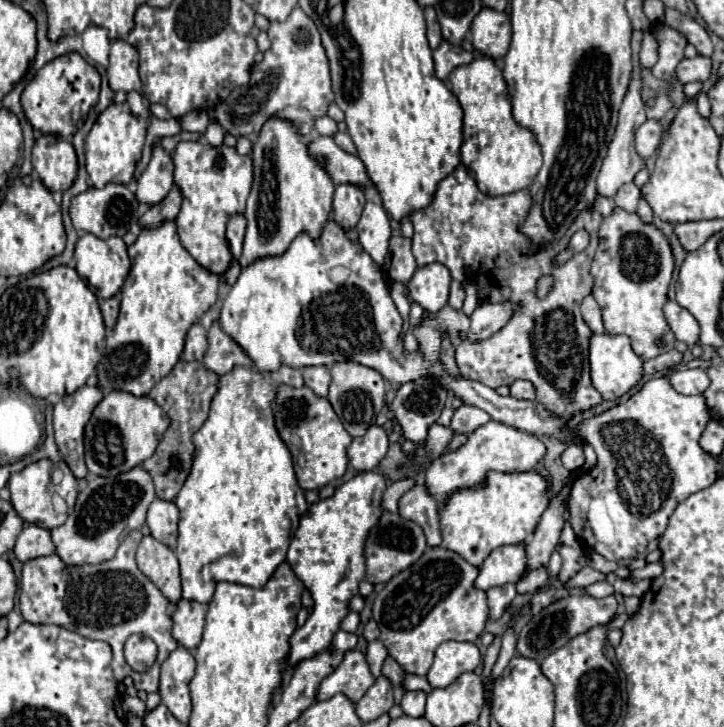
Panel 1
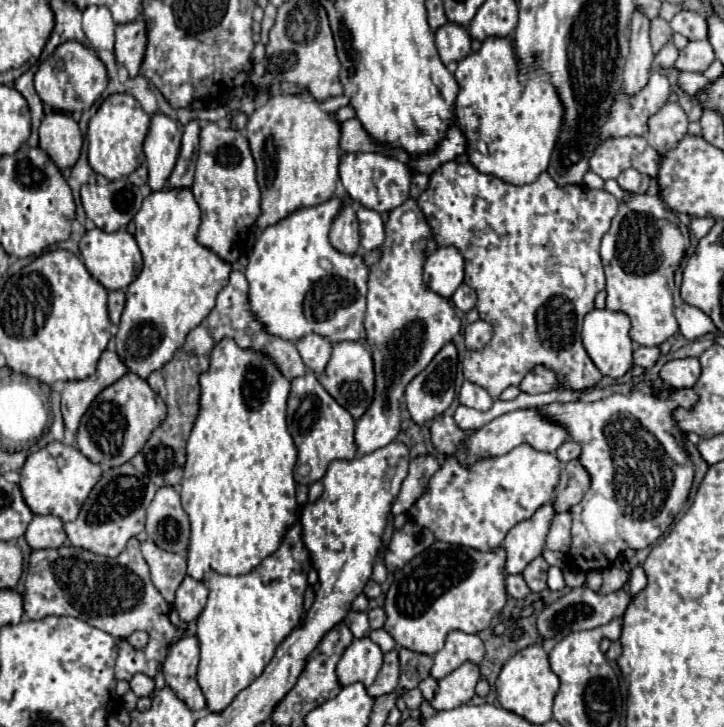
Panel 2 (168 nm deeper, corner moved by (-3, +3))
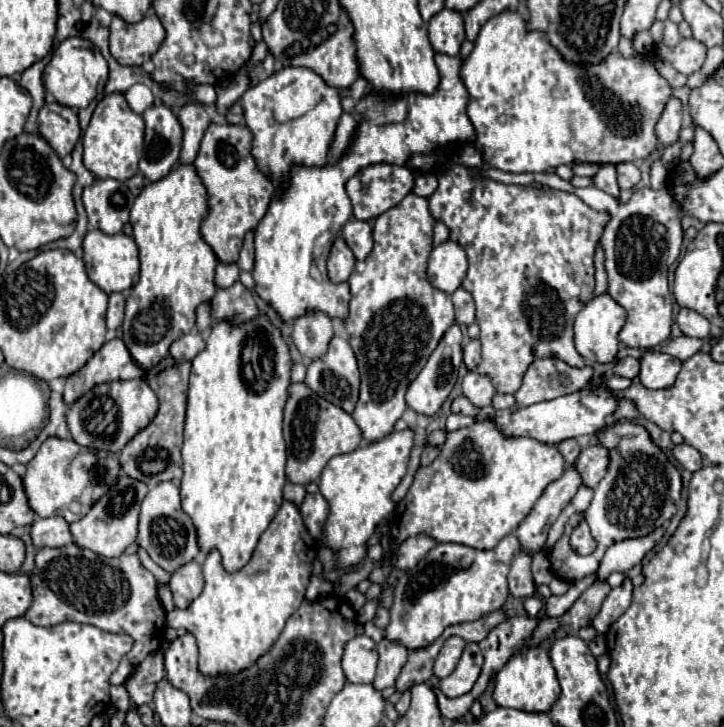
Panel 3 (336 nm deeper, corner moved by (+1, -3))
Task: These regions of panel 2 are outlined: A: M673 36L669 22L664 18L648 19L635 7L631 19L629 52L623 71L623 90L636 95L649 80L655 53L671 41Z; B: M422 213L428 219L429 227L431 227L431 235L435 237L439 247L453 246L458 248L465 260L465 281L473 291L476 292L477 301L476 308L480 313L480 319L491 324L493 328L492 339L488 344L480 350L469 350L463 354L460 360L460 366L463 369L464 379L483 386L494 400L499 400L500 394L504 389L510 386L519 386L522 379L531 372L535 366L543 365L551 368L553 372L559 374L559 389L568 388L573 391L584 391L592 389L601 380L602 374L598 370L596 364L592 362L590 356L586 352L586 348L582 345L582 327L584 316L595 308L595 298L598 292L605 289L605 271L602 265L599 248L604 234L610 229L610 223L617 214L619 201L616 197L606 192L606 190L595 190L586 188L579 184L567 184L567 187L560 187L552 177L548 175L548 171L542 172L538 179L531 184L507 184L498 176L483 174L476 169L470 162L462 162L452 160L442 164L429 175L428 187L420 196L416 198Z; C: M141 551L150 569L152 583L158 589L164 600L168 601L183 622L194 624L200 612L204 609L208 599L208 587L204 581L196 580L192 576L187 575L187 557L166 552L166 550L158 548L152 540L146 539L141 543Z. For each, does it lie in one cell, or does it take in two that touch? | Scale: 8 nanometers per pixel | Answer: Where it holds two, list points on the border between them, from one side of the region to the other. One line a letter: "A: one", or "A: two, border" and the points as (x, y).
A: two, border (651, 19), (648, 37), (654, 53)
B: one
C: two, border (186, 574), (174, 592), (172, 605)

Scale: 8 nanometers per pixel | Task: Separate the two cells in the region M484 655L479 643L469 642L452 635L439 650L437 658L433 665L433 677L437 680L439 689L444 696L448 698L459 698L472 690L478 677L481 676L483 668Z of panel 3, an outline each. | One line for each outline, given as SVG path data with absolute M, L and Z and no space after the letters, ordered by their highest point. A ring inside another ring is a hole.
M452 635L439 650L437 658L433 665L433 677L436 680L447 678L456 669L460 662L462 653L466 648L466 641L460 636Z
M469 642L456 669L447 678L437 680L439 689L448 698L459 698L472 690L481 676L484 655L479 643Z

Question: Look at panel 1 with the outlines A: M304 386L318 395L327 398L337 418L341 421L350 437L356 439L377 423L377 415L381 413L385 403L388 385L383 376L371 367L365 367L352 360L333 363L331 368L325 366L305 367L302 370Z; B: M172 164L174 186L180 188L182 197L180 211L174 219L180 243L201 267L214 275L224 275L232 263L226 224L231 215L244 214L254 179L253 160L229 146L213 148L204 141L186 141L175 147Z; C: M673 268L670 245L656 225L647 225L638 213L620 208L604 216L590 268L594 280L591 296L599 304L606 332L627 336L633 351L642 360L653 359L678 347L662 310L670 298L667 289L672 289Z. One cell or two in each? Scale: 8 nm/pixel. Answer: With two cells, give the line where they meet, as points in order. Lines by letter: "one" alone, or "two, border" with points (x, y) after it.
A: two, border (330, 368), (330, 383), (326, 397)
B: one
C: one

